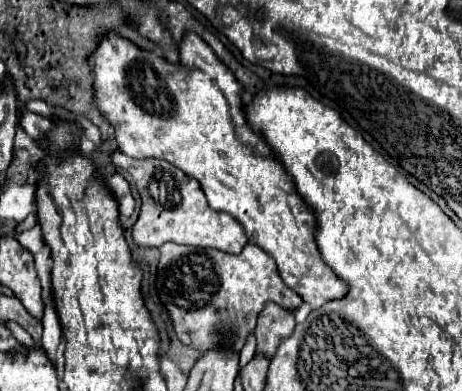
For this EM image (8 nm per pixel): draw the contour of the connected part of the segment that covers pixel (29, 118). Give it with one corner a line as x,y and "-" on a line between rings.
23,111
21,113
21,119
19,119
19,127
35,141
43,139
43,133
51,131
55,125
43,117
43,115
37,115
37,113
29,113
29,111

